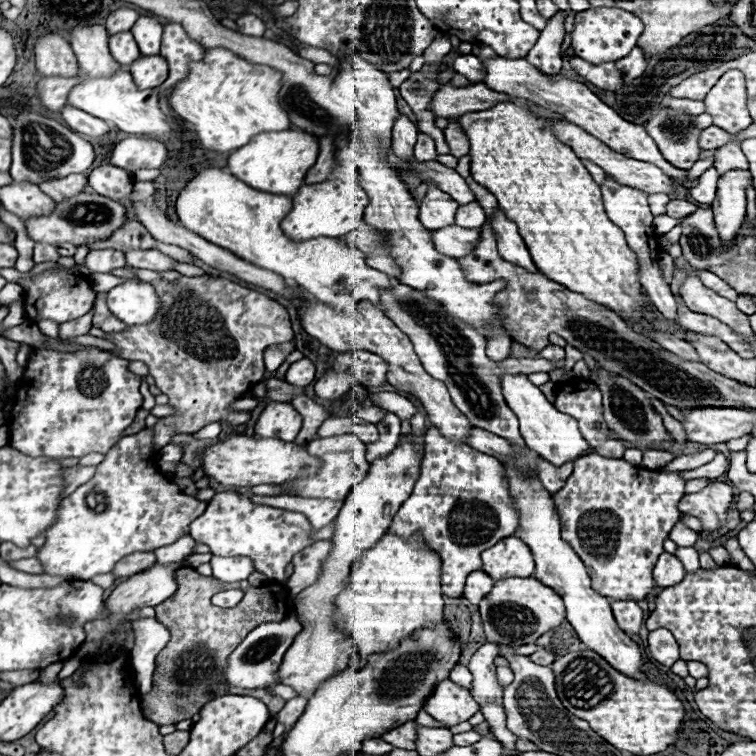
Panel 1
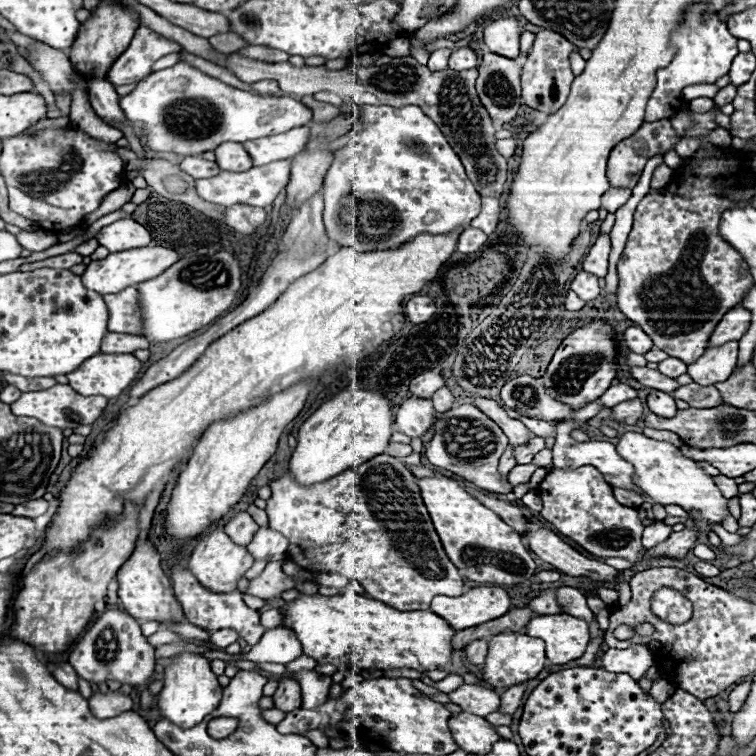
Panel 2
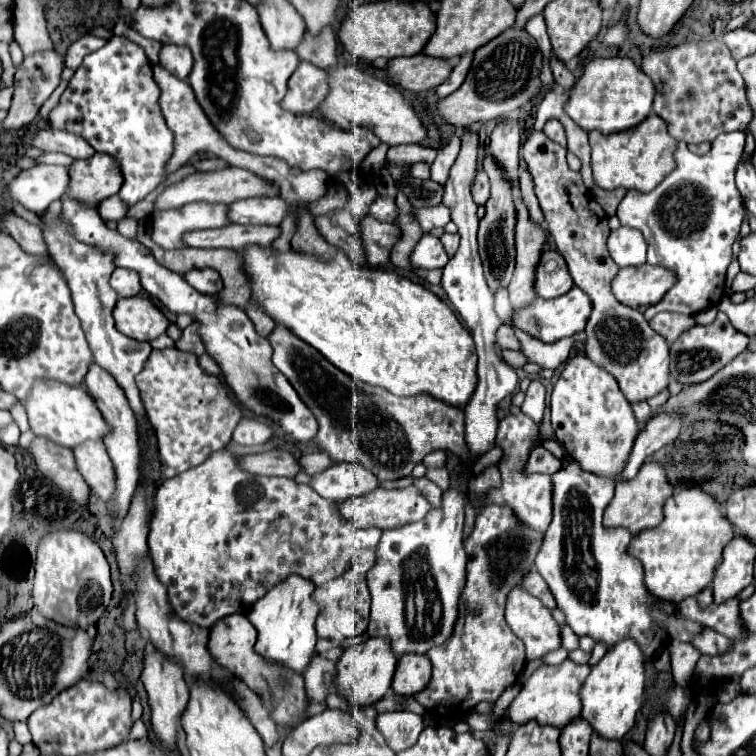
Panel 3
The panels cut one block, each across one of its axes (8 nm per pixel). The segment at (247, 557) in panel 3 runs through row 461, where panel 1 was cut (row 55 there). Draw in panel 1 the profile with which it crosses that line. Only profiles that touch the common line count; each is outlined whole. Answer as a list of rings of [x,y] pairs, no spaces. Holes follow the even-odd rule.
[[[212,48],[212,50],[206,50],[206,56],[202,62],[192,64],[188,78],[172,92],[170,104],[176,114],[180,114],[184,120],[188,120],[196,128],[198,140],[206,150],[232,152],[248,144],[250,138],[260,132],[282,132],[292,128],[290,116],[282,108],[278,94],[280,94],[280,72],[268,66],[250,64],[244,58],[232,54],[230,50]]]

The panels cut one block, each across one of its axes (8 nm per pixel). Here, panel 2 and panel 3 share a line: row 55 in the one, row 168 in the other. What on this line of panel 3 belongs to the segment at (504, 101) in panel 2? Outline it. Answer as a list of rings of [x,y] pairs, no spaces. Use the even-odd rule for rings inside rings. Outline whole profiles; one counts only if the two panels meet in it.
[[[492,158],[484,160],[484,170],[490,176],[492,192],[486,202],[486,216],[480,220],[480,230],[478,230],[478,246],[480,246],[480,258],[484,264],[484,278],[490,286],[492,292],[506,288],[512,280],[514,272],[514,224],[516,224],[516,210],[512,204],[512,188],[508,182],[504,182],[504,176],[500,174],[500,168]]]

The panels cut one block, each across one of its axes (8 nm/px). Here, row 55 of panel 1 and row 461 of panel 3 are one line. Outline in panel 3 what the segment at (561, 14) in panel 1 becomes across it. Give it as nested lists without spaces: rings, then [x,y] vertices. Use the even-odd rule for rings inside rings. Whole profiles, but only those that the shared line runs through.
[[[542,444],[536,446],[536,450],[532,450],[528,462],[526,462],[526,470],[528,472],[540,472],[540,474],[554,474],[556,470],[562,468],[562,462],[548,452]]]

